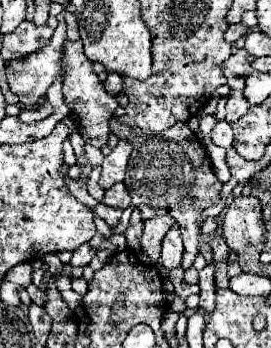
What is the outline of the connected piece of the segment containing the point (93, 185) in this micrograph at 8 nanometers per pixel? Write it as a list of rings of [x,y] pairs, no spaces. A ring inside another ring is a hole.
[[[93,169],[91,173],[89,173],[89,181],[87,181],[87,191],[89,191],[89,195],[93,195],[99,203],[101,203],[101,199],[103,199],[103,189],[99,187],[99,175],[101,175],[101,171],[99,169]]]

